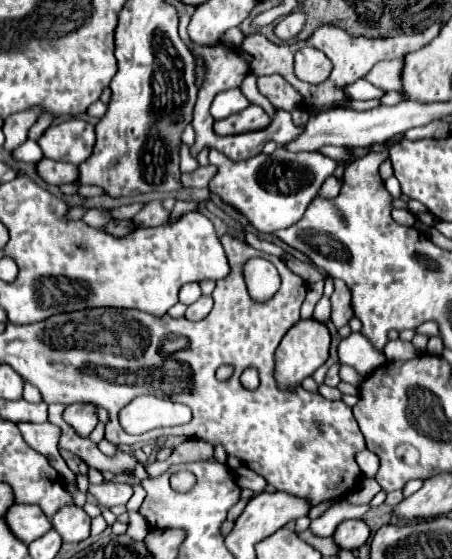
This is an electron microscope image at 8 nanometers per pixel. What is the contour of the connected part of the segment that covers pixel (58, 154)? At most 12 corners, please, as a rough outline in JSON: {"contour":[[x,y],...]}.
{"contour":[[80,118],[52,124],[38,140],[46,158],[82,164],[94,126]]}

